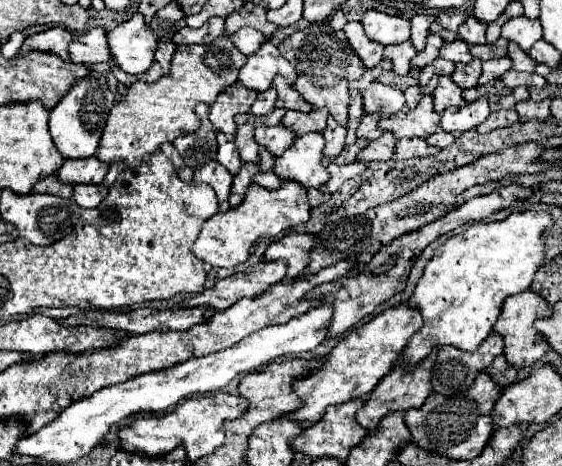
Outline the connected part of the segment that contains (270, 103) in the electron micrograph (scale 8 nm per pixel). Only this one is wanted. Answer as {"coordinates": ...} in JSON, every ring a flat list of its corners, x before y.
{"coordinates":[[269,88,269,90,265,90,265,92,261,92,257,96,255,104,251,106,251,112,257,114,257,116,259,114,267,114,269,110,275,108,275,100,277,100,277,90,275,88]]}

